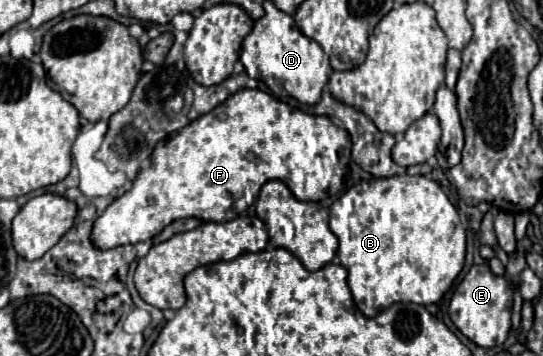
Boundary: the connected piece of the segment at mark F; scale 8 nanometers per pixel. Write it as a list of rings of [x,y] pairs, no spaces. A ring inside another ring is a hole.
[[[241,89],[237,93],[233,93],[229,99],[225,99],[225,103],[217,105],[213,111],[201,115],[199,119],[195,119],[193,123],[189,123],[187,127],[183,127],[181,131],[165,137],[163,141],[157,143],[153,155],[151,155],[151,167],[149,169],[143,169],[139,171],[133,187],[129,191],[123,193],[123,197],[117,197],[105,211],[103,215],[97,217],[95,221],[95,227],[93,227],[93,233],[91,233],[91,239],[93,243],[99,247],[99,249],[113,249],[113,247],[119,247],[119,245],[135,245],[139,241],[151,241],[153,237],[157,237],[169,223],[173,223],[175,219],[187,219],[187,217],[197,217],[197,219],[203,219],[203,221],[215,221],[215,223],[223,223],[223,221],[231,221],[235,219],[239,213],[243,213],[247,207],[251,207],[259,195],[259,189],[263,187],[265,181],[271,181],[271,179],[281,179],[283,183],[289,185],[291,193],[299,199],[299,201],[313,201],[318,202],[321,199],[325,199],[329,195],[334,196],[338,194],[344,187],[346,177],[349,173],[349,133],[343,129],[343,127],[337,127],[329,117],[325,115],[309,115],[309,113],[303,113],[301,109],[293,109],[291,105],[275,99],[273,95],[261,91],[261,89]],[[337,181],[337,192],[329,192],[331,182]]]

